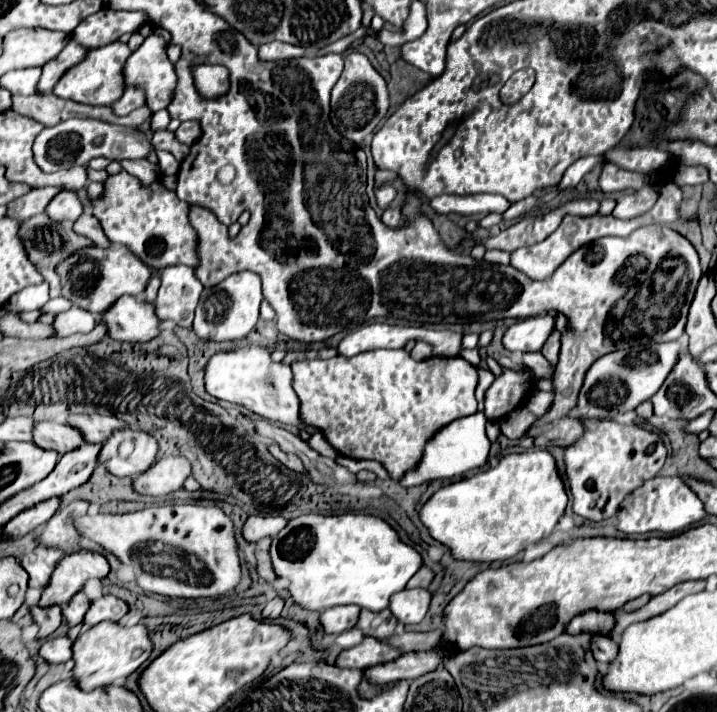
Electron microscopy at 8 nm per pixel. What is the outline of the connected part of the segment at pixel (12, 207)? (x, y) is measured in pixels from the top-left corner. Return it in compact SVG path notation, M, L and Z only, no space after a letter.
M45 186L45 188L35 188L29 194L25 194L23 198L17 198L15 202L9 204L9 218L15 220L27 220L35 214L45 212L47 204L63 190L63 186Z

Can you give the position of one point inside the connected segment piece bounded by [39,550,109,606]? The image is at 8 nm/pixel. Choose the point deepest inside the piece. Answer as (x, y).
(73, 570)

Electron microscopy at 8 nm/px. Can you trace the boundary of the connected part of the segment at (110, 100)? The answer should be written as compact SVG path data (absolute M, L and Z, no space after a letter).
M111 42L101 48L93 48L87 58L81 62L81 66L73 66L67 70L67 74L55 84L53 94L63 100L73 100L81 104L91 106L113 106L125 92L125 80L123 80L123 66L127 58L131 56L131 50L123 42Z

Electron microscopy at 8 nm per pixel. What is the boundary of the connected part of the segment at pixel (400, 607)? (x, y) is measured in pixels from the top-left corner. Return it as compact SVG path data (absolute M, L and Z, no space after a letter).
M415 588L415 590L401 590L395 594L389 602L389 610L401 624L419 624L427 610L429 610L429 600L431 594L425 588Z

